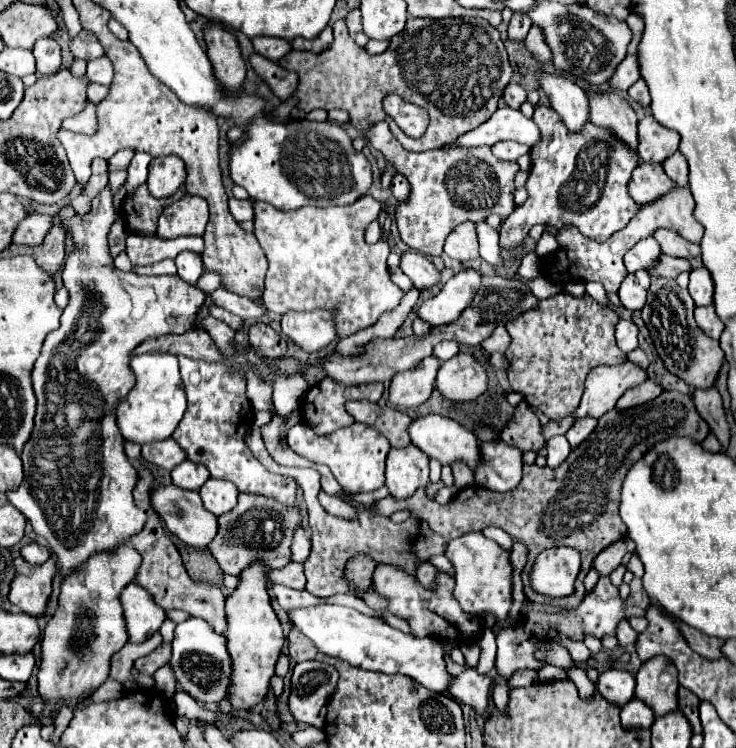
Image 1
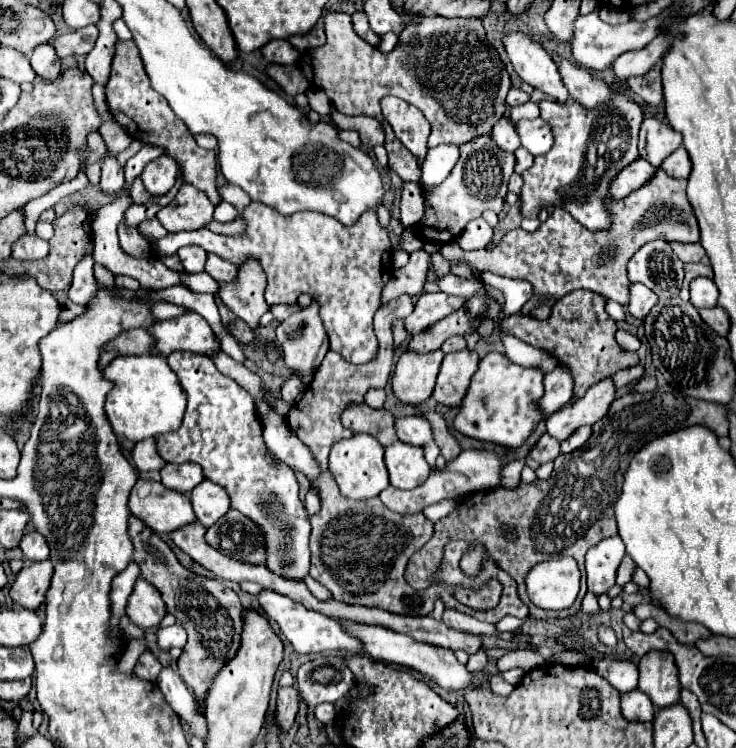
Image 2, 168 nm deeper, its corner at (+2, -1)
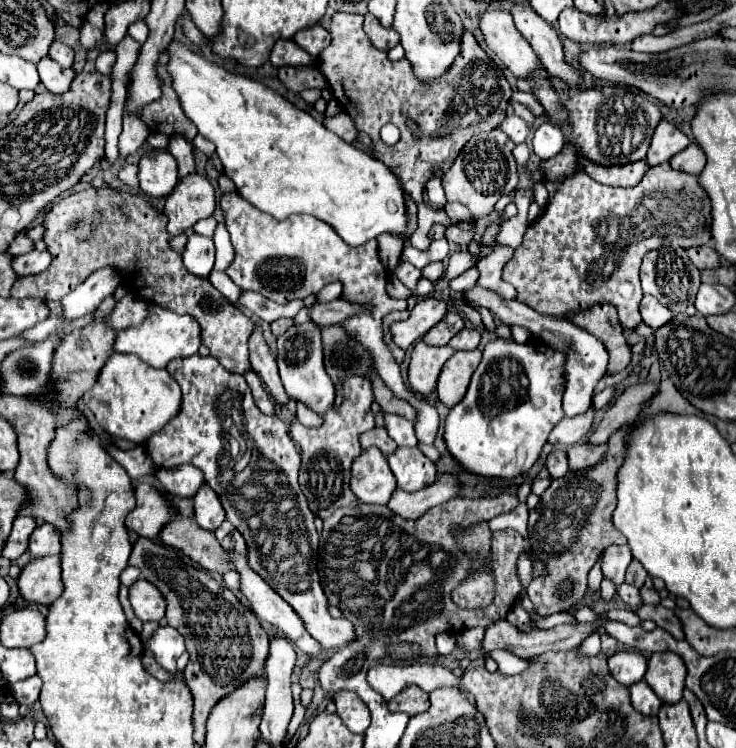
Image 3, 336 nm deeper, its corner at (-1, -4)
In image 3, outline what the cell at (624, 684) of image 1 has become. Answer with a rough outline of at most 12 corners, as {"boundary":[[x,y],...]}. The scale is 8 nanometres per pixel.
{"boundary":[[637,651],[609,657],[611,675],[625,687],[643,679],[647,661]]}

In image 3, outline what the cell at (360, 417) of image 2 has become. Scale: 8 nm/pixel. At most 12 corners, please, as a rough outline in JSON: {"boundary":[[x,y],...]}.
{"boundary":[[373,427],[359,437],[363,449],[375,445],[383,455],[397,449],[385,427]]}

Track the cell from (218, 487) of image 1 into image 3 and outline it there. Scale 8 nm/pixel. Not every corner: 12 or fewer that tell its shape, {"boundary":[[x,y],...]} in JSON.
{"boundary":[[203,483],[195,501],[199,527],[215,531],[225,521],[219,495]]}

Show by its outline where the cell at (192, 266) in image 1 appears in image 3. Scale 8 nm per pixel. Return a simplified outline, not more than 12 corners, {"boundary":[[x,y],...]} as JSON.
{"boundary":[[191,235],[183,251],[189,273],[207,277],[215,263],[213,239]]}

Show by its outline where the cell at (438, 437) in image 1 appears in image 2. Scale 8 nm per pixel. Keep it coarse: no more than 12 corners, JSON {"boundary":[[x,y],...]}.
{"boundary":[[422,416],[396,420],[400,442],[424,446],[432,428]]}

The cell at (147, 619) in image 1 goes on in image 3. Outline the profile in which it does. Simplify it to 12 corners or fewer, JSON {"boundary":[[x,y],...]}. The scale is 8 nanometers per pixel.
{"boundary":[[139,579],[129,587],[135,617],[143,623],[165,617],[165,599]]}

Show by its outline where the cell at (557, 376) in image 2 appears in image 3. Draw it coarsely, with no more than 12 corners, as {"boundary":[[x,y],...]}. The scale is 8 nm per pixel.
{"boundary":[[479,285],[463,291],[473,307],[567,355],[567,417],[589,409],[605,375],[607,351],[567,319],[541,315]]}

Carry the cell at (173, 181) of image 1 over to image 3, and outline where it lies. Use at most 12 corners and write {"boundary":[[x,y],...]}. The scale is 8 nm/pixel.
{"boundary":[[149,151],[139,161],[139,187],[167,197],[177,185],[169,151]]}

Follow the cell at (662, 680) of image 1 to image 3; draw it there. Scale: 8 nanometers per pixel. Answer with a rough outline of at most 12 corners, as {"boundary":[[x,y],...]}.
{"boundary":[[653,653],[645,681],[663,703],[685,689],[685,663],[675,653]]}

